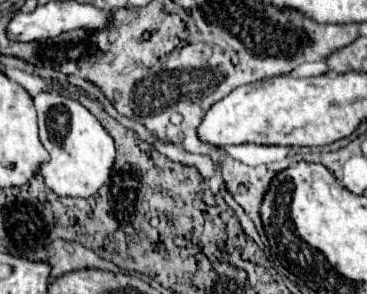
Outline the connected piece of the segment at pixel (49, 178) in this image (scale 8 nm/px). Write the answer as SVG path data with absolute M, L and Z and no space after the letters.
M40 93L34 97L38 111L40 141L50 153L50 161L42 165L42 177L46 185L58 197L88 199L108 181L114 167L114 141L100 125L100 121L78 101L72 101L60 93Z

